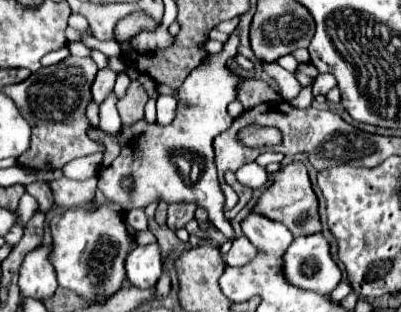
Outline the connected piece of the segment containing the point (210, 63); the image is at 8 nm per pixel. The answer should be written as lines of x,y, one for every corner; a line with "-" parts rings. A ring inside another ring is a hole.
235,29
220,54
210,56
204,62
204,66
192,70
192,74
178,90
180,98
188,106
178,106
178,114
170,126
146,124
144,120
140,120
134,126
124,126
116,136
108,136
100,128
90,130
90,136
98,138
98,142
104,142
106,146
98,174
98,188
104,192
108,200
122,206
122,210
142,208
158,198
168,204
194,202
208,212
210,222
224,236
228,236
230,240
234,238
234,230
230,228
230,222
224,218
226,198
220,188
212,142
232,124
226,106
236,98
236,86
240,78
231,73
226,61
237,54
239,42
239,32
-
122,176
134,178
134,186
130,190
124,190
120,186

